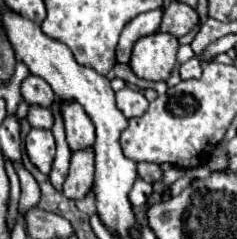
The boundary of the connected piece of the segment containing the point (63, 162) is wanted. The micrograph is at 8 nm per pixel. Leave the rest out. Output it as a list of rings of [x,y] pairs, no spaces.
[[[58,101],[52,105],[52,111],[54,111],[54,119],[56,119],[54,127],[52,127],[52,133],[56,137],[56,155],[54,165],[52,165],[52,173],[50,173],[50,181],[58,191],[62,191],[64,179],[68,175],[72,151],[66,143],[66,137],[64,137],[64,125],[62,125],[60,111],[58,111]]]

